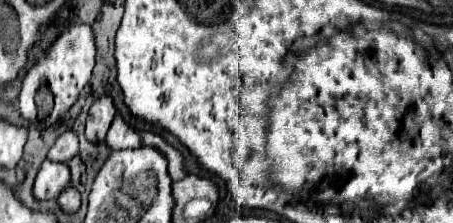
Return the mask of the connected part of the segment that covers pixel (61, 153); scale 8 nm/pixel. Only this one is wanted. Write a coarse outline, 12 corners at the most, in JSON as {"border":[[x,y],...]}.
{"border":[[73,129],[57,137],[49,149],[51,161],[67,163],[79,151],[79,137]]}

